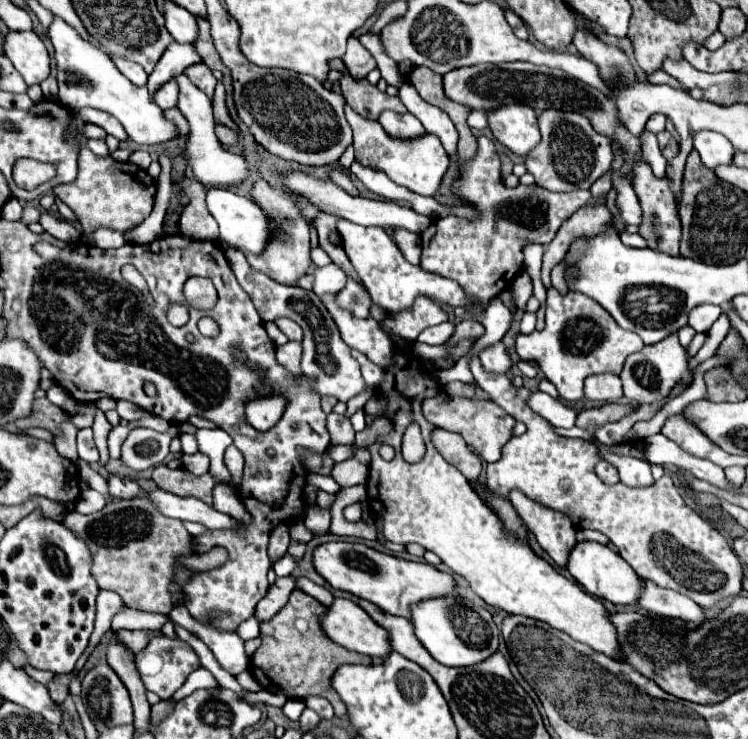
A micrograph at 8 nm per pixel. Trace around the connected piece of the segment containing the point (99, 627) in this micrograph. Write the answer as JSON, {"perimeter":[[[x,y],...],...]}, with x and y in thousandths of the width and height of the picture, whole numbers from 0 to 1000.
{"perimeter":[[[135,800],[130,808],[130,838],[127,838],[127,851],[119,862],[119,873],[114,878],[114,884],[103,894],[99,903],[99,917],[94,926],[94,939],[99,942],[108,940],[108,924],[104,922],[104,912],[112,903],[119,886],[124,884],[124,878],[135,870],[135,865],[148,854],[148,840],[155,829],[162,824],[167,824],[167,819],[162,816],[162,808],[151,800]]]}

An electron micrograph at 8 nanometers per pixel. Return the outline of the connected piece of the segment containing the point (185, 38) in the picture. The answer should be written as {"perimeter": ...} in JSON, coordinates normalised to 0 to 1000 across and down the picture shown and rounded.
{"perimeter":[[[221,1],[221,34],[231,53],[242,61],[258,61],[266,47],[263,26],[231,1]]]}

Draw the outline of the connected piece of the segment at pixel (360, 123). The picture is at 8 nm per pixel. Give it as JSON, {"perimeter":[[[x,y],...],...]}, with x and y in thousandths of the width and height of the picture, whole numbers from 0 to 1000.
{"perimeter":[[[464,145],[464,164],[472,175],[472,199],[475,199],[475,218],[480,218],[488,226],[509,229],[515,231],[528,248],[541,250],[544,256],[560,261],[560,264],[582,264],[587,256],[587,248],[600,226],[600,210],[592,202],[590,191],[582,183],[566,183],[555,191],[528,191],[512,180],[512,172],[504,164],[491,164],[480,158],[475,150]]]}

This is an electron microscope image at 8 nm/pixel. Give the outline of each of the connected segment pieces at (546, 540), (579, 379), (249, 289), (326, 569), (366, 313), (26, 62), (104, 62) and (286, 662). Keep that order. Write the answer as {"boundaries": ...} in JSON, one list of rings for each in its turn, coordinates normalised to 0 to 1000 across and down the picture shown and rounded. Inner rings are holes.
{"boundaries":[[[[683,664],[680,678],[699,702],[699,710],[718,727],[721,737],[747,765],[758,767],[758,754],[769,732],[769,713],[747,691],[731,689],[715,678],[707,678],[699,667]]],[[[734,391],[731,394],[731,426],[729,426],[729,445],[726,448],[713,448],[710,453],[694,453],[689,472],[691,480],[699,488],[715,488],[721,494],[721,499],[729,505],[729,510],[745,524],[747,537],[755,543],[774,543],[779,537],[779,513],[790,505],[830,505],[833,499],[833,488],[838,486],[838,480],[844,480],[846,475],[857,475],[860,472],[860,461],[849,453],[849,451],[838,451],[836,445],[830,445],[822,432],[790,402],[779,402],[777,396],[758,396],[755,402],[750,402],[745,396],[745,391]]],[[[303,337],[301,348],[303,348],[309,367],[314,369],[320,386],[336,402],[336,407],[338,407],[344,424],[352,429],[352,434],[368,434],[373,429],[386,429],[402,440],[402,445],[405,445],[402,502],[421,513],[421,526],[429,535],[443,535],[443,537],[451,537],[453,543],[464,545],[467,540],[472,540],[475,535],[480,535],[491,526],[480,491],[469,480],[469,470],[456,459],[456,451],[453,451],[445,429],[440,426],[437,415],[429,410],[429,405],[418,394],[410,394],[402,388],[384,388],[384,386],[376,386],[376,383],[360,378],[357,372],[341,367],[320,337]]],[[[434,735],[418,746],[418,762],[426,778],[434,781],[448,797],[467,800],[483,811],[491,811],[509,821],[520,832],[549,838],[549,819],[571,811],[608,805],[611,792],[606,778],[587,773],[574,762],[541,759],[517,748],[509,748],[485,735]]],[[[464,375],[464,386],[448,399],[448,410],[453,418],[467,421],[480,432],[496,429],[496,399],[491,396],[488,386],[472,375]]],[[[15,42],[7,53],[7,74],[31,101],[36,115],[57,112],[68,99],[68,77],[44,42]]],[[[71,20],[71,28],[63,37],[63,42],[74,64],[82,142],[98,150],[106,150],[111,145],[124,145],[151,153],[167,172],[170,183],[186,196],[207,196],[234,185],[234,169],[218,161],[218,150],[205,137],[199,137],[197,120],[183,118],[170,104],[164,104],[164,99],[159,99],[159,93],[154,91],[154,85],[143,72],[114,55],[100,37],[87,31],[76,20]]],[[[394,797],[394,802],[386,805],[384,819],[365,838],[349,843],[352,870],[336,886],[333,908],[354,935],[376,938],[376,940],[384,938],[394,946],[410,946],[413,940],[426,940],[426,943],[440,946],[451,970],[459,970],[464,965],[464,959],[461,959],[459,949],[453,949],[453,940],[443,932],[443,911],[459,897],[493,900],[496,889],[483,886],[477,881],[467,881],[461,876],[445,870],[432,857],[432,851],[426,851],[424,832],[432,829],[432,824],[434,824],[434,819],[429,819],[424,811]]]]}

